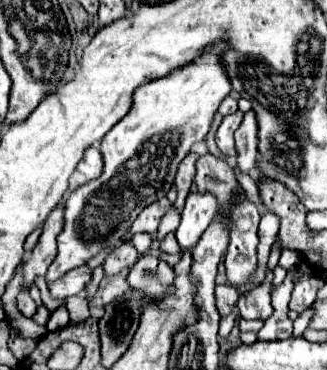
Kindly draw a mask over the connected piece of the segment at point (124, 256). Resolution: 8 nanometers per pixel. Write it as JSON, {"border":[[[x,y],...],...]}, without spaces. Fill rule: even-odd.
{"border":[[[120,243],[120,245],[116,247],[116,251],[110,253],[110,255],[106,257],[106,261],[102,263],[102,267],[104,267],[104,277],[114,277],[114,275],[118,275],[120,271],[128,269],[130,265],[134,265],[136,259],[138,259],[136,249],[134,249],[130,243]]]}

